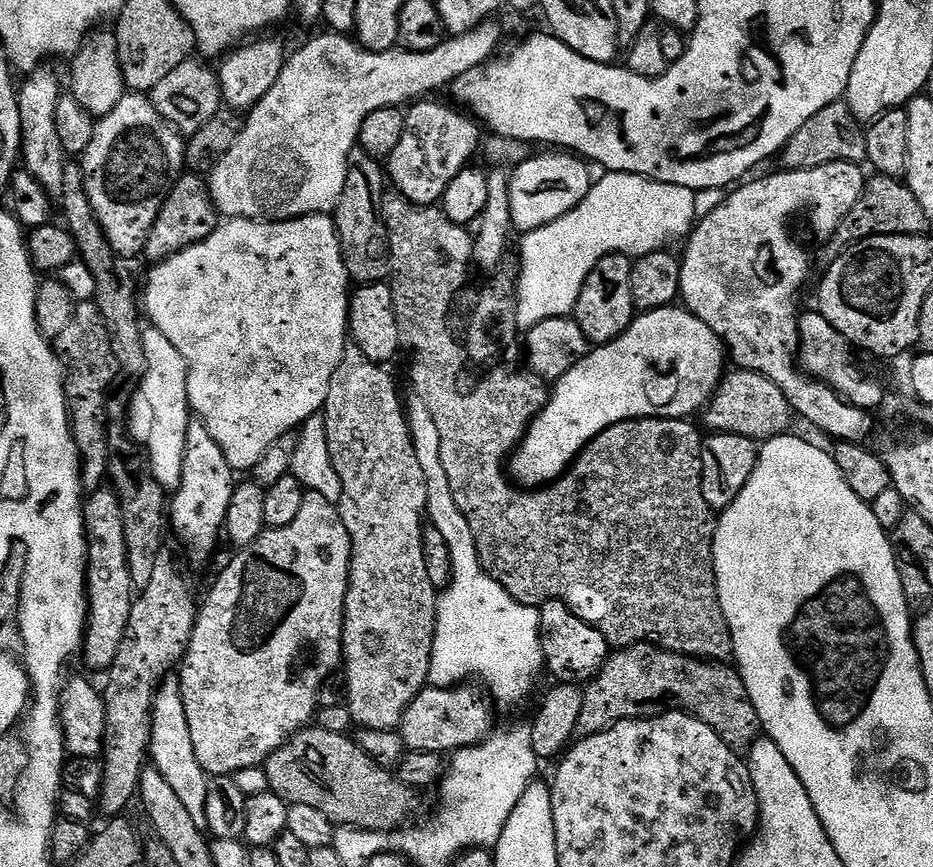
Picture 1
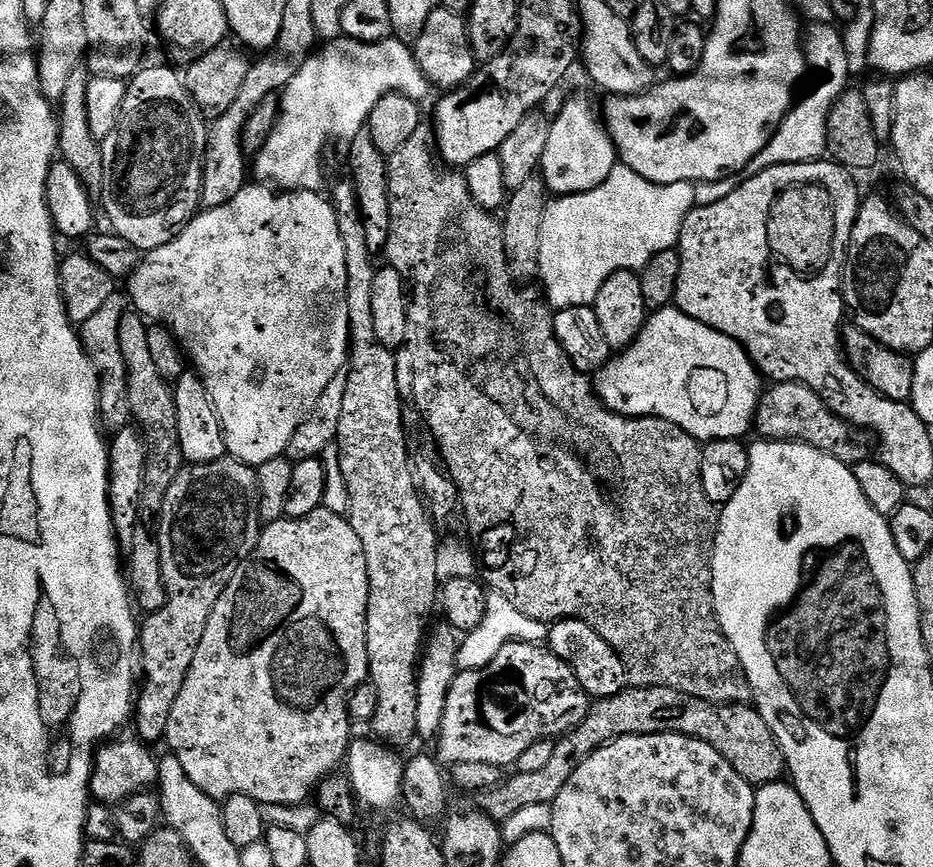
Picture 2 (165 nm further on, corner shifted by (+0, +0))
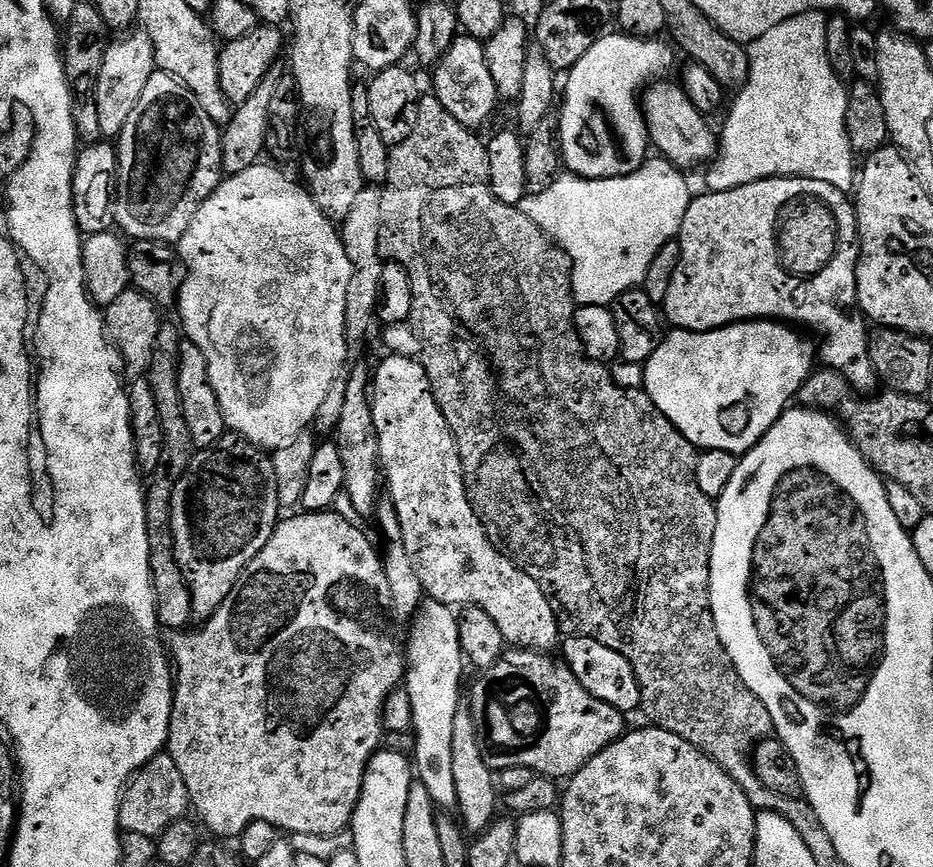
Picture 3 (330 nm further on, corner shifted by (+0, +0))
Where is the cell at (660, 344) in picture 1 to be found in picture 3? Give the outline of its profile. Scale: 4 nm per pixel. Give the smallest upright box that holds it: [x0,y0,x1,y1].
[643,320,818,454]

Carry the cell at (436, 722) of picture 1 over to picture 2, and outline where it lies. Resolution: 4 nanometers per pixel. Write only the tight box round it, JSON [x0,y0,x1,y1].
[434,642,590,770]

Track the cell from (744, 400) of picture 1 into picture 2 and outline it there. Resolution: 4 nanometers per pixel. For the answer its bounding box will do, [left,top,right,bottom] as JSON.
[754,382,869,466]

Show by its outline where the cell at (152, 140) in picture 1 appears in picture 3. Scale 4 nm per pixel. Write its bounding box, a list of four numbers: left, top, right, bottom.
[114,71,225,245]

